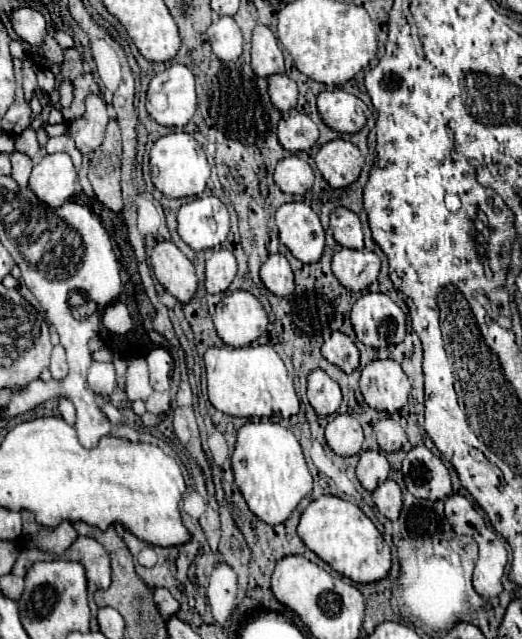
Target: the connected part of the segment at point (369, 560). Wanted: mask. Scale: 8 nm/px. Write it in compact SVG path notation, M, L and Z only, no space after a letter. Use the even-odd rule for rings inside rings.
M321 495L303 511L297 533L303 543L337 573L357 583L375 583L391 569L391 549L373 521L355 505L337 495Z

